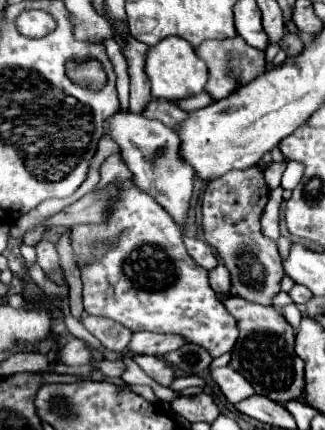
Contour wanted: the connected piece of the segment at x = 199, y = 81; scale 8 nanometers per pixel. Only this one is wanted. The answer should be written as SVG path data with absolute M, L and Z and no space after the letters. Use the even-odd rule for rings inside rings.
M166 37L164 41L160 41L160 45L154 45L148 51L148 77L152 85L152 97L178 101L204 91L208 81L208 67L194 53L194 47L188 45L188 41L184 41L182 37ZM160 93L172 93L172 95L160 95Z

